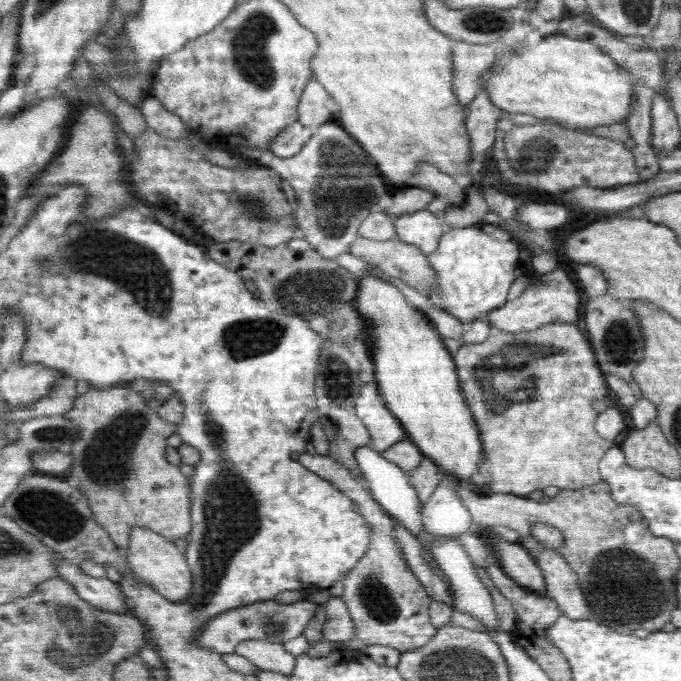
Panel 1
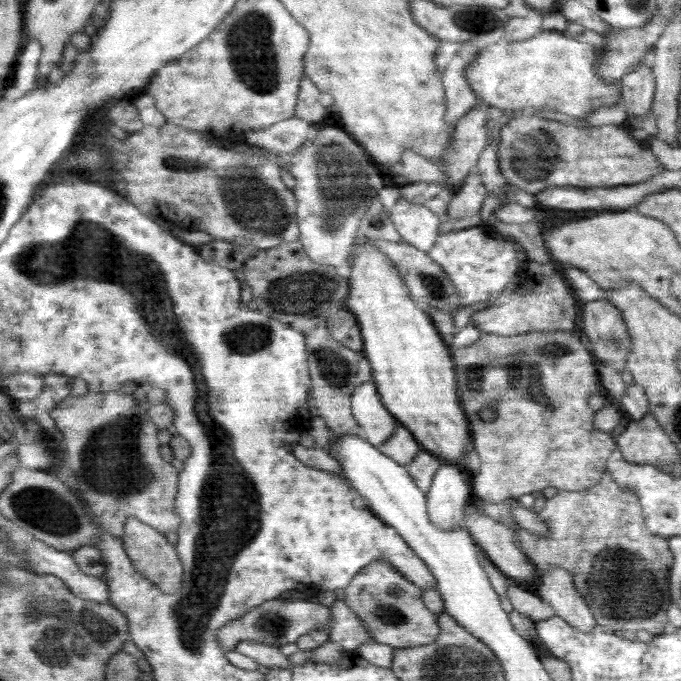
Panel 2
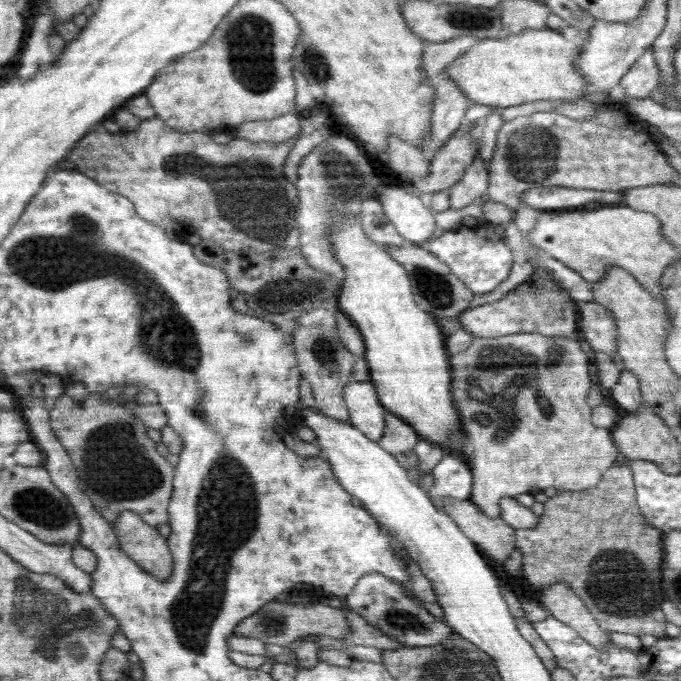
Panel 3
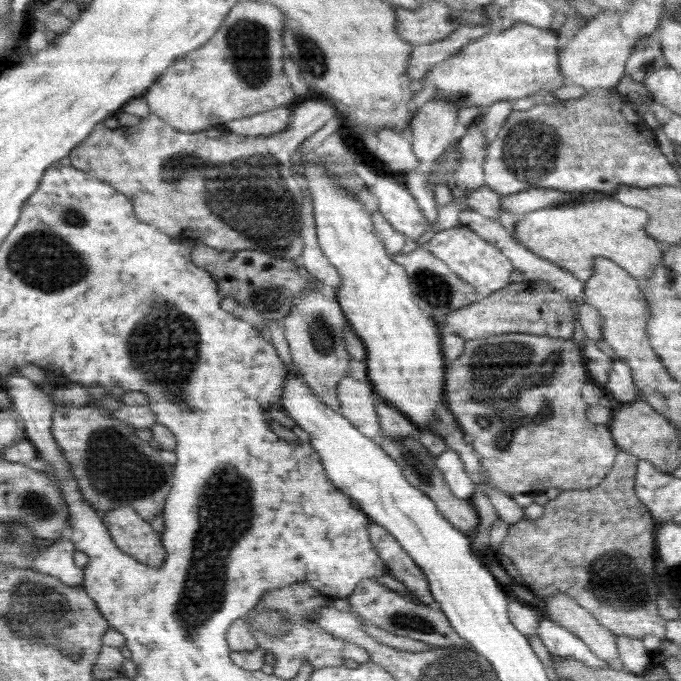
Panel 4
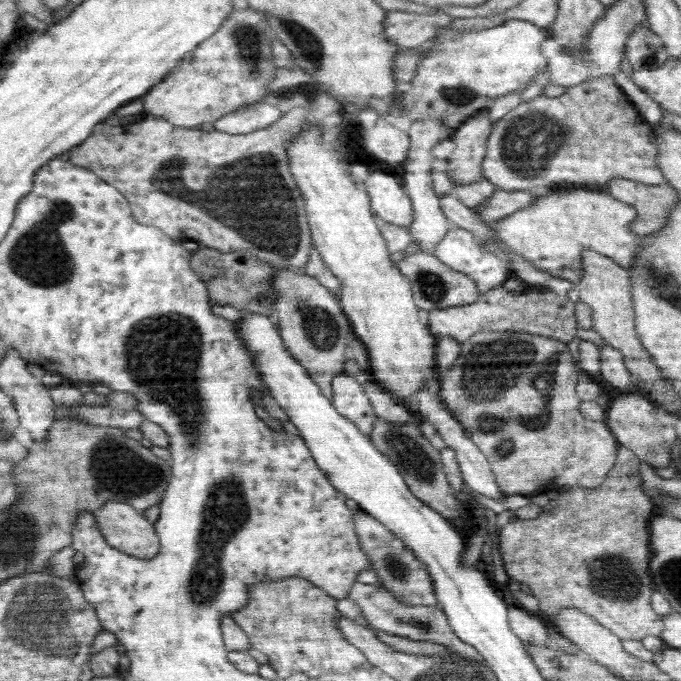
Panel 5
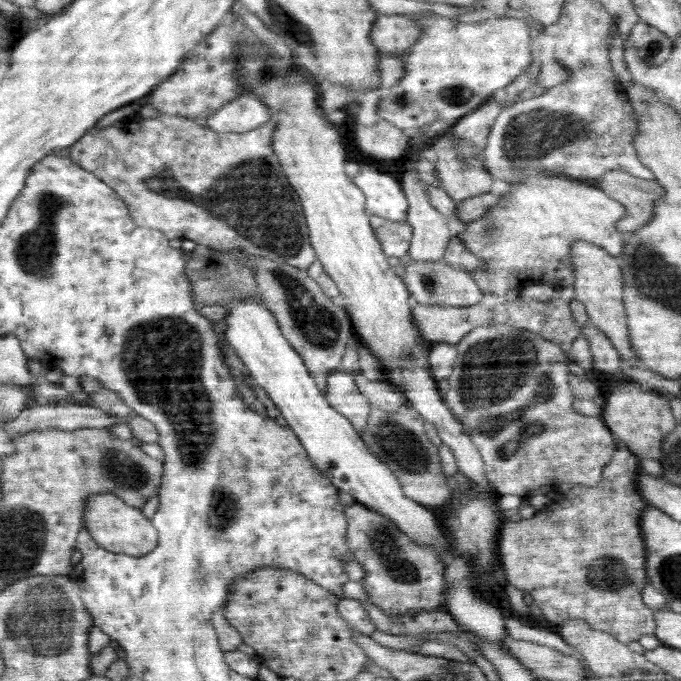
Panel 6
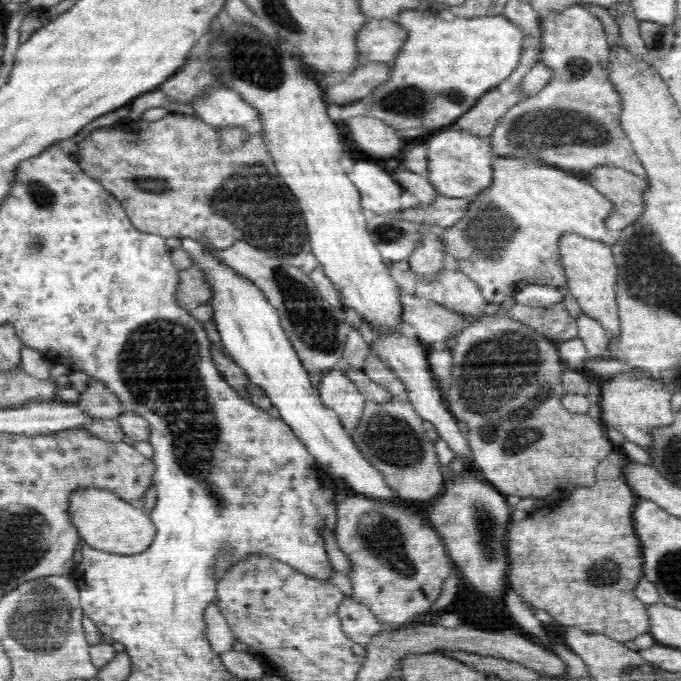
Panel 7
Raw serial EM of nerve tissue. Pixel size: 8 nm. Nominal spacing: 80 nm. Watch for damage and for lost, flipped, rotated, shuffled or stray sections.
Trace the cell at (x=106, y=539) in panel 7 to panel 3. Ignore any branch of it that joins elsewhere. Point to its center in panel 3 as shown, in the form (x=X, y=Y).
(x=140, y=541)

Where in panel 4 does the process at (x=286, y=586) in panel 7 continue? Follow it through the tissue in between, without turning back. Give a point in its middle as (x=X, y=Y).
(x=305, y=641)

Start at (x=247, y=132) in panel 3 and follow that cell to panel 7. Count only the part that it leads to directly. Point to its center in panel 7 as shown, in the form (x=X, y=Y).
(x=223, y=108)

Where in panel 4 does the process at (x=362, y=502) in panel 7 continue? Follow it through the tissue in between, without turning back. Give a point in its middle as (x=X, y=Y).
(x=402, y=567)

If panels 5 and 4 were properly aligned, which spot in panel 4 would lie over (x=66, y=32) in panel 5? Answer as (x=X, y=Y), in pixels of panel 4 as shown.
(x=66, y=32)

